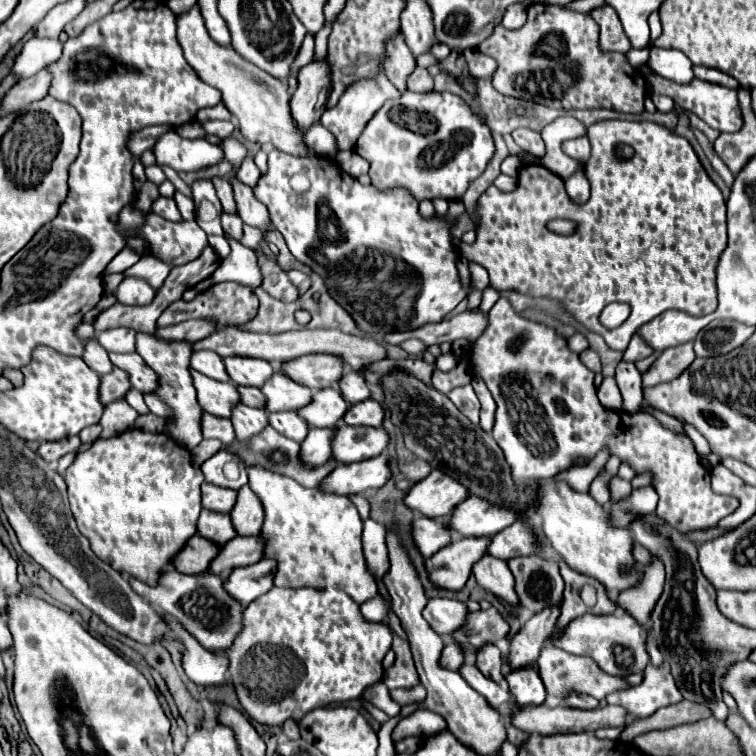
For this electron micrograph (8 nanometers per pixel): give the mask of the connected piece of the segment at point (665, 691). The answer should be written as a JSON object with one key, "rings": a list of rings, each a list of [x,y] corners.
{"rings":[[[662,662],[660,666],[648,664],[648,668],[644,668],[642,672],[642,678],[644,680],[638,686],[630,686],[626,690],[608,694],[606,702],[609,705],[624,706],[636,718],[646,718],[648,714],[654,714],[658,708],[682,700],[680,690],[672,680],[668,662]]]}

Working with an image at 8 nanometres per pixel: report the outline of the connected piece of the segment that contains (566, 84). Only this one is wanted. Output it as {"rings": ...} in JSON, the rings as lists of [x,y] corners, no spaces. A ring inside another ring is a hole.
{"rings":[[[532,4],[528,8],[528,22],[518,28],[518,30],[506,30],[504,26],[496,26],[494,34],[484,40],[478,50],[486,56],[492,56],[494,60],[498,60],[498,70],[494,72],[492,76],[492,84],[494,88],[500,92],[500,94],[506,94],[506,96],[516,96],[516,98],[524,98],[524,100],[532,100],[532,102],[538,102],[538,104],[544,104],[544,106],[550,106],[550,108],[614,108],[616,112],[628,112],[628,114],[640,114],[644,110],[644,98],[646,98],[646,80],[634,70],[630,68],[628,60],[624,54],[616,54],[616,60],[610,60],[604,52],[600,52],[598,48],[598,24],[588,16],[588,14],[556,14],[556,6],[544,6],[544,4]]]}

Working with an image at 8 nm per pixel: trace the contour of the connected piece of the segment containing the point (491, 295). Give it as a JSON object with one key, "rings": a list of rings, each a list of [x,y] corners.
{"rings":[[[490,286],[490,288],[486,288],[484,290],[484,298],[482,298],[482,304],[480,304],[480,308],[484,308],[484,314],[488,314],[490,312],[490,308],[496,304],[496,300],[498,300],[498,292]]]}

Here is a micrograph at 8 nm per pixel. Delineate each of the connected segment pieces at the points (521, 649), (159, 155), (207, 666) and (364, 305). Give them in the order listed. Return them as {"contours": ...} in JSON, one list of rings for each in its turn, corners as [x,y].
{"contours":[[[[542,608],[522,626],[522,630],[512,638],[510,650],[506,654],[510,668],[536,664],[536,658],[544,646],[544,640],[554,630],[558,616],[560,616],[560,608]]],[[[176,132],[164,134],[152,150],[156,154],[156,164],[166,164],[176,172],[198,172],[224,160],[220,146],[208,140],[184,140]]],[[[166,616],[166,622],[170,624],[170,630],[174,630],[186,646],[182,664],[188,678],[200,686],[224,684],[228,680],[228,658],[224,654],[212,654],[206,648],[202,648],[198,640],[188,636],[188,632],[174,618]]],[[[272,150],[270,158],[268,158],[268,170],[266,174],[262,174],[258,178],[258,184],[252,188],[256,200],[260,200],[262,204],[266,204],[266,208],[270,210],[272,222],[276,226],[278,232],[282,232],[282,236],[288,242],[290,252],[294,254],[296,260],[308,264],[316,274],[322,276],[322,280],[328,286],[330,296],[352,314],[352,318],[356,320],[356,324],[366,330],[366,332],[378,332],[378,334],[386,334],[386,332],[402,332],[402,330],[414,330],[420,328],[428,322],[436,322],[436,320],[444,320],[444,316],[448,316],[458,302],[462,302],[466,298],[466,290],[462,288],[460,276],[458,276],[458,268],[456,268],[456,260],[458,260],[458,252],[454,248],[452,242],[452,226],[456,222],[458,216],[462,216],[466,212],[462,200],[450,200],[448,206],[448,214],[446,216],[432,216],[432,218],[424,218],[418,210],[418,200],[406,190],[406,188],[392,188],[392,190],[378,190],[376,186],[362,186],[356,178],[348,176],[346,172],[340,170],[340,166],[336,162],[332,162],[330,158],[296,158],[290,154],[284,154],[280,150]]]]}

